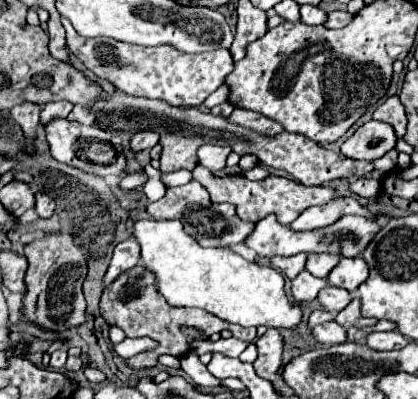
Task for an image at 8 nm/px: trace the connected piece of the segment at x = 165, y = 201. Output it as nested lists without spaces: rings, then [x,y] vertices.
[[[190,181],[182,187],[168,187],[162,199],[148,205],[148,213],[154,219],[180,219],[186,233],[192,235],[202,247],[228,247],[232,243],[242,243],[244,237],[248,237],[252,231],[252,223],[238,219],[234,205],[212,203],[208,191],[198,181]]]

